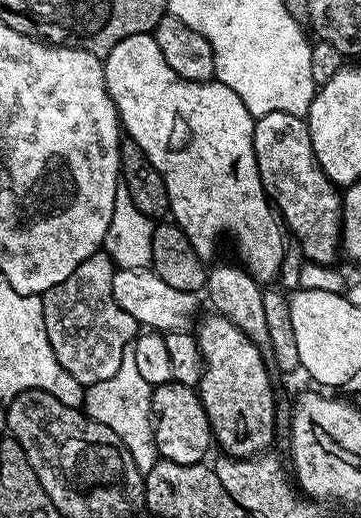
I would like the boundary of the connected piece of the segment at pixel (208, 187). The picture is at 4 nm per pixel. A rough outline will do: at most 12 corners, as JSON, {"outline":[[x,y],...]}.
{"outline":[[152,33],[104,55],[128,141],[200,258],[230,234],[262,284],[283,230],[255,119]]}

